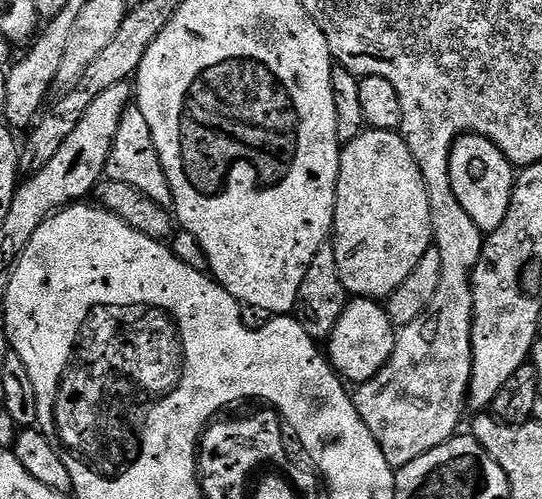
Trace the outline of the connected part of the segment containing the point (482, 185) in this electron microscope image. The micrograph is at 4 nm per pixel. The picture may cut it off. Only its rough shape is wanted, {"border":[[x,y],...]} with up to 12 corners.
{"border":[[486,137],[450,152],[465,220],[488,235],[504,223],[515,166]]}

